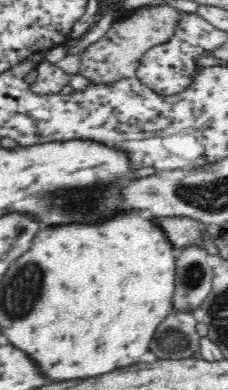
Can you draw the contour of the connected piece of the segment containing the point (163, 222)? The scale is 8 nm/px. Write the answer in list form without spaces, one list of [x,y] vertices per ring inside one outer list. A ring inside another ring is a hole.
[[[157,217],[155,218],[158,222],[158,226],[164,230],[165,236],[169,238],[169,242],[175,246],[175,250],[185,248],[189,244],[198,244],[203,247],[203,238],[201,232],[207,232],[209,226],[191,219],[189,217]]]

